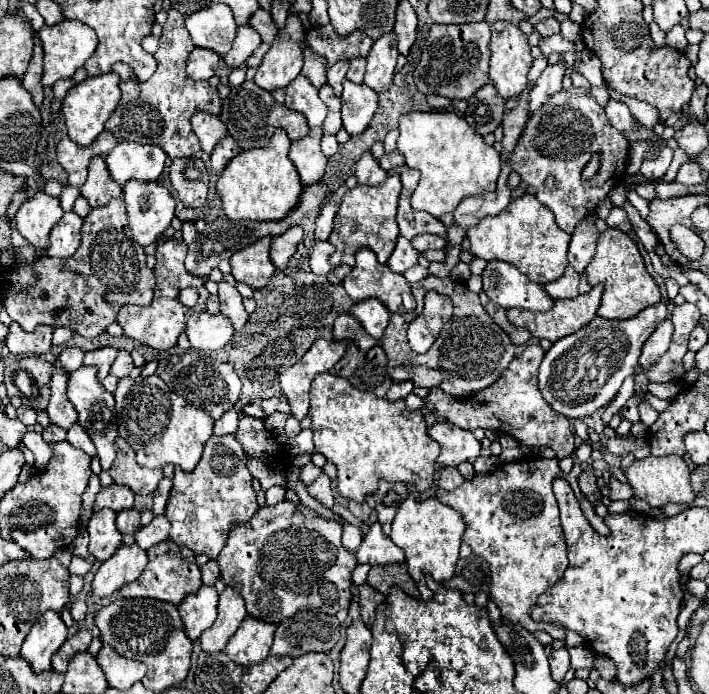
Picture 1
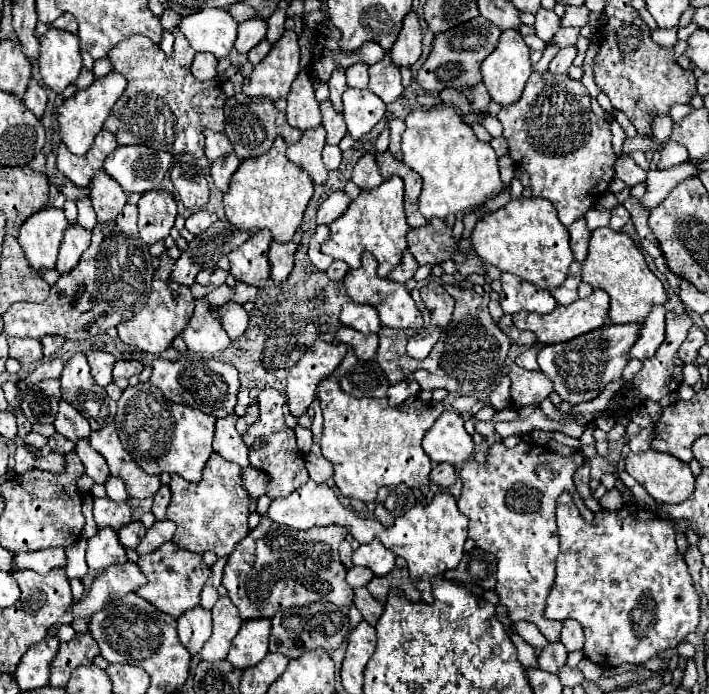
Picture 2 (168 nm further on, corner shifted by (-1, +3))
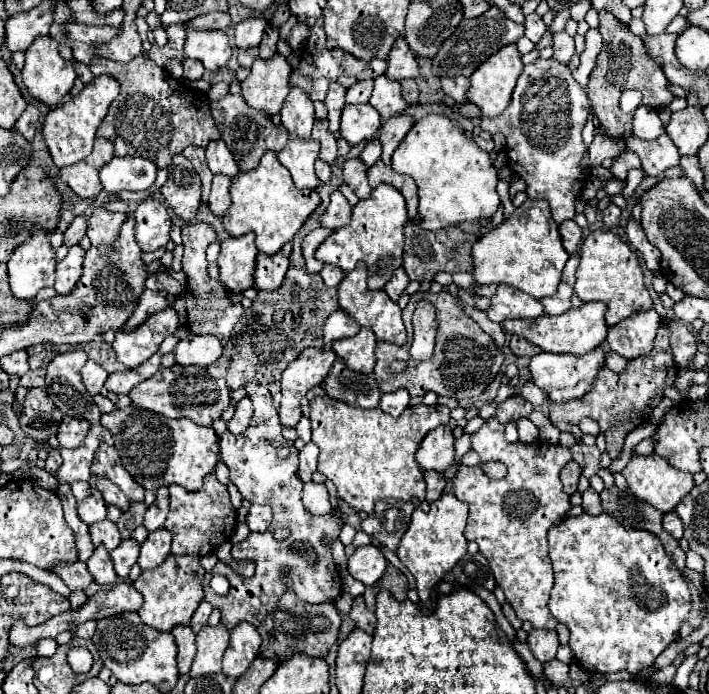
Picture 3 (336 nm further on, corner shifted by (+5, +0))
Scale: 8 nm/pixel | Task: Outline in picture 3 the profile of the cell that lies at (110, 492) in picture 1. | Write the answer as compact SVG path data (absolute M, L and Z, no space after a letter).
M108 519L98 521L98 523L90 525L88 529L90 529L90 541L92 541L94 547L104 545L106 551L114 551L114 547L118 547L118 543L122 541L116 523L112 523Z

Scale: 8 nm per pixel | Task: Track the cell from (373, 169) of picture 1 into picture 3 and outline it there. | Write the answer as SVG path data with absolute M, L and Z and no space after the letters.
M348 159L348 161L344 163L344 183L346 183L360 199L370 197L372 189L370 189L370 185L368 185L366 165L362 163L362 159Z

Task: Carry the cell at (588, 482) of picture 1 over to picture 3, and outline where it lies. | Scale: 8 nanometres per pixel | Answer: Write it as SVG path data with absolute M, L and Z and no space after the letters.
M570 461L566 463L566 469L560 471L560 479L562 479L562 485L564 485L564 491L568 495L572 495L576 489L578 489L578 479L582 475L582 469L576 461Z

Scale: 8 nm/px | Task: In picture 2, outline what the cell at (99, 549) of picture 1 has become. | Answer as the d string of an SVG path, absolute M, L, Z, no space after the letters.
M100 528L96 536L88 540L86 548L86 562L90 570L104 570L112 564L120 564L126 560L126 550L120 546L118 534L114 528Z

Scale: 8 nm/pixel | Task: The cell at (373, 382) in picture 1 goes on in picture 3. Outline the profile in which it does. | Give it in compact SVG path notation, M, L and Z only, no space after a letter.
M342 359L334 361L330 375L324 381L324 389L332 399L338 399L346 405L372 409L378 407L380 389L374 375L362 375L350 371Z

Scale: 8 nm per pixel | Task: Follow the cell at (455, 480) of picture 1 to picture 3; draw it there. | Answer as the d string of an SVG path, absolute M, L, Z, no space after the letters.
M424 471L424 481L426 481L426 501L432 503L432 501L440 499L444 485L446 485L444 475L436 473L436 471Z

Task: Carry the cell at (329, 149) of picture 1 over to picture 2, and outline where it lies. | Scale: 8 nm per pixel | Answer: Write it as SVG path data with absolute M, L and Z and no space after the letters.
M326 144L326 146L324 146L324 152L322 152L322 158L324 158L324 166L326 166L328 170L336 170L336 168L340 166L342 152L340 152L340 148L338 148L336 144L334 144L334 146Z

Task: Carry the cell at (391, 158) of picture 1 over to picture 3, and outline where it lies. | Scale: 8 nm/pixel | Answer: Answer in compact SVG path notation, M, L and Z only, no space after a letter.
M400 115L384 121L384 125L380 127L378 139L382 143L382 161L386 165L390 165L392 153L396 151L396 147L400 145L400 141L404 139L404 135L408 133L414 121L416 119L412 115Z

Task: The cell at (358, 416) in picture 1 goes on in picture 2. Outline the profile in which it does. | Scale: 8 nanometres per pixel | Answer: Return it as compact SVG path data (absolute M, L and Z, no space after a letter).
M324 378L318 384L316 392L318 392L316 396L320 400L322 414L324 414L324 434L320 440L322 456L334 464L334 482L344 496L356 498L368 504L376 500L376 492L380 486L392 488L392 486L398 486L400 482L404 482L410 488L418 488L422 494L428 492L432 462L422 448L422 438L426 430L432 428L436 418L442 414L442 406L438 402L422 402L420 398L412 398L400 404L400 408L392 408L388 406L386 398L374 400L374 398L348 396L340 388L340 384L336 384L336 378Z

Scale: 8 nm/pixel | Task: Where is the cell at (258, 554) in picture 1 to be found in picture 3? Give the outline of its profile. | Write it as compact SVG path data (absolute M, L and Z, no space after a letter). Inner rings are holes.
M250 381L246 383L246 393L254 403L254 415L250 419L250 425L244 433L232 435L226 431L220 437L220 461L230 469L230 481L240 491L242 499L248 503L258 505L270 505L274 519L268 531L264 533L250 533L242 543L232 547L232 559L252 559L256 561L256 575L246 579L234 573L234 569L218 561L210 575L204 577L204 593L206 601L222 613L222 623L228 631L232 631L238 623L248 621L254 627L258 627L264 617L274 611L276 601L284 591L296 591L296 595L308 603L334 603L336 597L342 591L340 575L332 559L332 541L338 539L340 533L340 521L332 515L310 515L302 505L302 481L298 477L298 451L292 441L286 441L282 437L282 425L278 419L278 411L272 405L270 393L258 383ZM274 441L286 445L290 449L288 459L280 461L276 457ZM288 527L292 531L290 539L276 541L272 537L274 529ZM282 567L290 567L292 575L282 575ZM214 575L224 575L230 581L230 593L228 595L216 595L210 587L210 579Z

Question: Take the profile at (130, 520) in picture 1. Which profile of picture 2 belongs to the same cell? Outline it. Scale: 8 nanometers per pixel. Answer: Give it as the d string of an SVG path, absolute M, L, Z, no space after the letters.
M130 522L124 528L120 528L118 538L124 548L136 548L140 544L140 540L144 538L144 534L146 534L146 528L142 522Z

